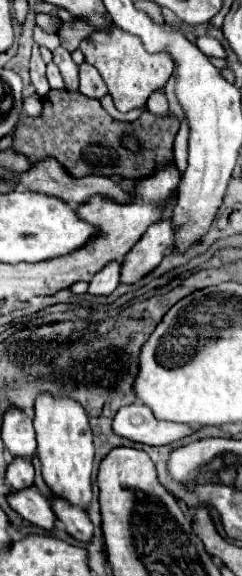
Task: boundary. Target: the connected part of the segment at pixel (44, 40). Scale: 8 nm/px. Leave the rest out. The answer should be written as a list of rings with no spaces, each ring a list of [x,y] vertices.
[[[34,28],[33,32],[34,41],[40,46],[40,47],[46,47],[52,52],[58,48],[55,47],[54,41],[51,40],[51,35],[46,35],[46,32],[43,32],[43,30]]]

